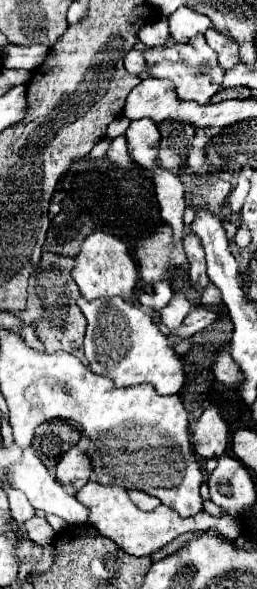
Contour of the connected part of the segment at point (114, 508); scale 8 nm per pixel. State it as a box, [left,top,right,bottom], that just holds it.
[75,480,241,556]

